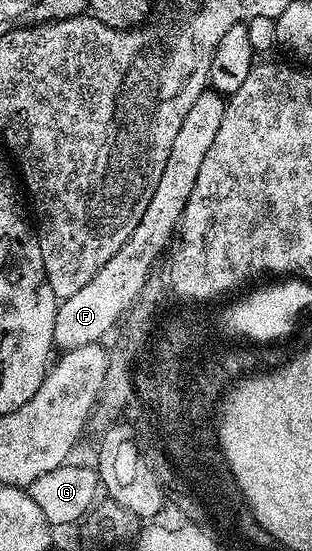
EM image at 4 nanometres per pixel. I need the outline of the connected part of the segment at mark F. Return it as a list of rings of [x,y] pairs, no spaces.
[[[206,90],[198,94],[198,100],[190,106],[182,127],[178,129],[174,146],[170,146],[170,158],[166,158],[166,170],[162,170],[158,190],[154,190],[154,198],[150,198],[146,211],[142,213],[142,222],[134,226],[134,234],[122,242],[118,254],[114,254],[114,258],[94,274],[91,282],[78,290],[78,294],[70,294],[70,298],[59,301],[52,342],[61,353],[78,346],[101,343],[105,339],[103,336],[112,327],[115,329],[125,313],[139,301],[136,299],[152,272],[152,263],[163,254],[164,247],[166,252],[168,242],[171,238],[173,241],[177,233],[186,202],[194,190],[194,182],[198,182],[198,170],[202,170],[202,158],[206,158],[206,150],[210,150],[214,142],[213,121],[224,115],[225,107],[225,97],[216,91]]]

